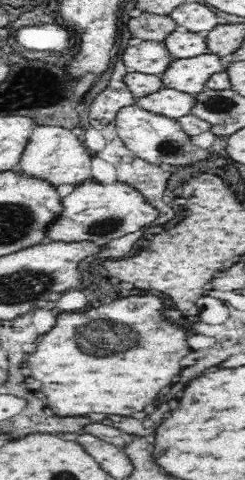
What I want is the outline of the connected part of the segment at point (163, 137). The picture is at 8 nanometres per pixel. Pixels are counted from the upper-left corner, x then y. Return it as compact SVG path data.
M136 104L121 107L118 110L115 126L117 127L117 134L122 138L126 148L140 159L157 166L167 163L174 165L174 170L178 166L191 166L194 169L194 164L203 164L209 157L204 148L192 144L190 135L184 133L178 120L146 111Z

